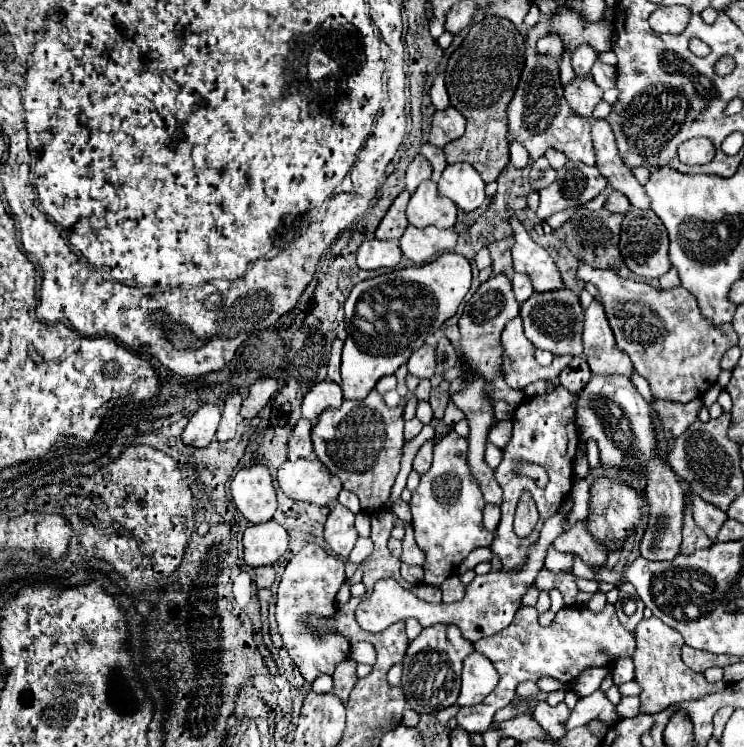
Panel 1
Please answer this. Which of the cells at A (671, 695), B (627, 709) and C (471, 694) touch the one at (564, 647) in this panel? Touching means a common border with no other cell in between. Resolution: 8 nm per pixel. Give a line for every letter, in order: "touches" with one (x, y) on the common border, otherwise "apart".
A: touches (635, 643)
B: apart
C: touches (493, 688)

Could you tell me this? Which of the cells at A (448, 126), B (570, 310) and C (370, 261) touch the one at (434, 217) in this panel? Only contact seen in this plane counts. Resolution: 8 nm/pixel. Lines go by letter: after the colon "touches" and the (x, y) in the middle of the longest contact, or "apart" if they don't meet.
A: apart
B: apart
C: apart

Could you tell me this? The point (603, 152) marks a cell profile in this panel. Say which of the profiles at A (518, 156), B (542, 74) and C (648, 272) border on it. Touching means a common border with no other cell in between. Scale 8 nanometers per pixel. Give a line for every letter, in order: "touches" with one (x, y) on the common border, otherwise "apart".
A: apart
B: touches (593, 145)
C: touches (640, 208)

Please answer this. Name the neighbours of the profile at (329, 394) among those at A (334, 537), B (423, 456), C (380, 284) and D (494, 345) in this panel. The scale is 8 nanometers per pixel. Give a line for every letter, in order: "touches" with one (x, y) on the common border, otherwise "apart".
A: apart
B: apart
C: touches (341, 392)
D: apart

